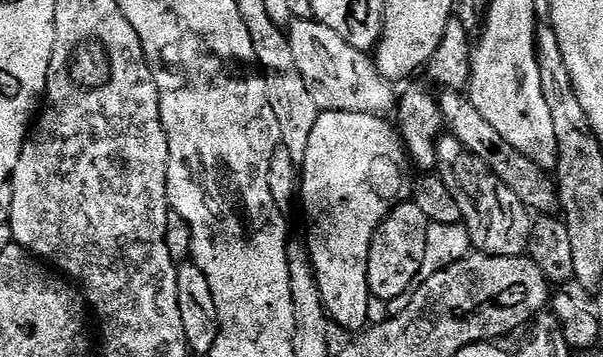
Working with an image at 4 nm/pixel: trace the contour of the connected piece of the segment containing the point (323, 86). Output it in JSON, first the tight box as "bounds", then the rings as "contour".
{"bounds":[289,18,397,114],"contour":[[[314,18],[307,20],[295,20],[289,27],[289,39],[291,49],[295,55],[297,68],[304,76],[305,82],[311,88],[311,94],[315,97],[323,110],[329,112],[373,112],[376,114],[387,114],[387,111],[394,109],[397,104],[397,92],[393,89],[392,81],[386,80],[379,73],[379,68],[374,59],[367,54],[350,54],[351,56],[327,56],[327,39],[329,33],[323,23]]]}

